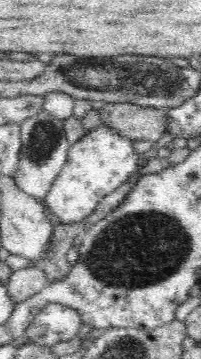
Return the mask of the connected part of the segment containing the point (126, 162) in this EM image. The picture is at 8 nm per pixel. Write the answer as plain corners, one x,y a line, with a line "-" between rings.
102,126
88,132
78,145
70,147
67,157
64,168
42,200
50,214
56,216
59,224
64,226
82,225
82,222
92,219
106,196
130,180
130,176
136,172
139,159
132,141
122,139

